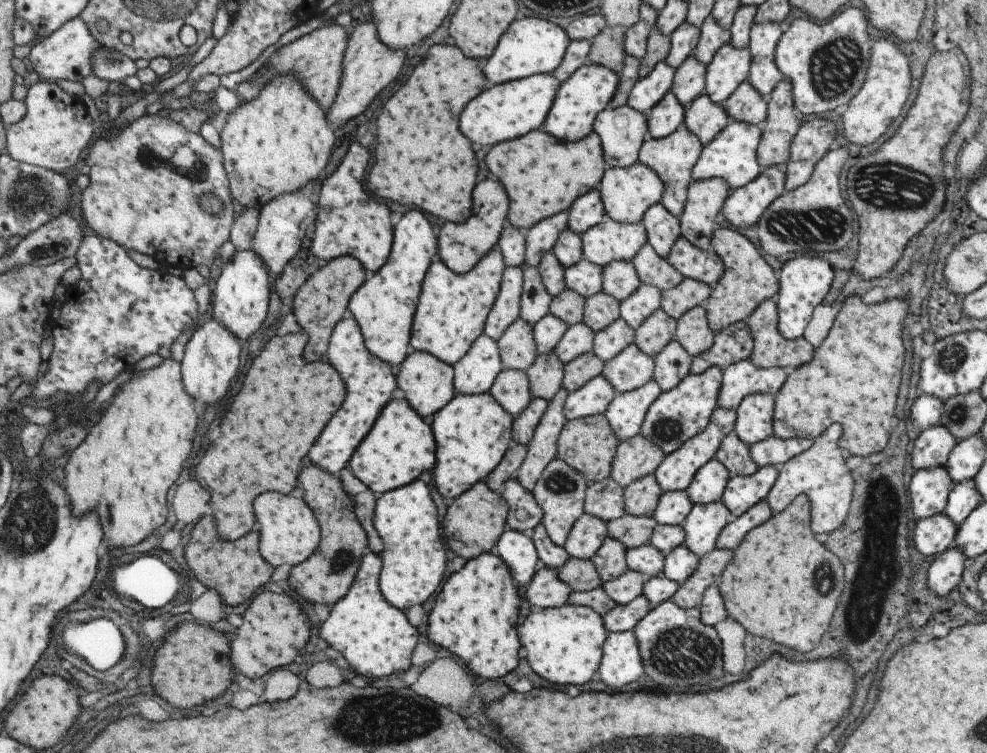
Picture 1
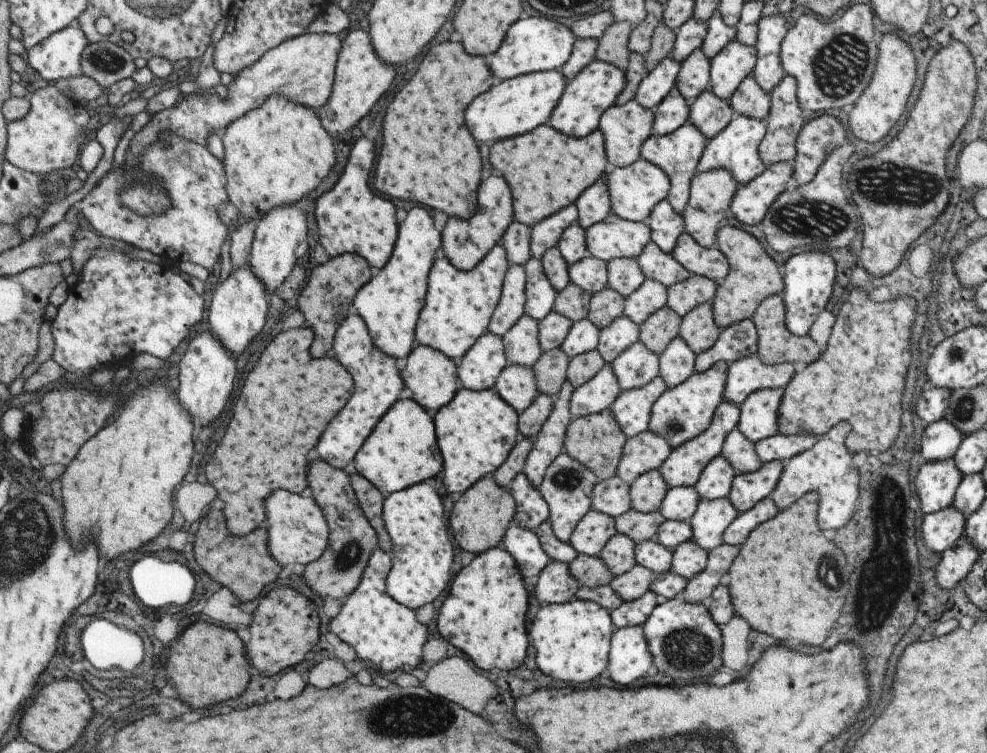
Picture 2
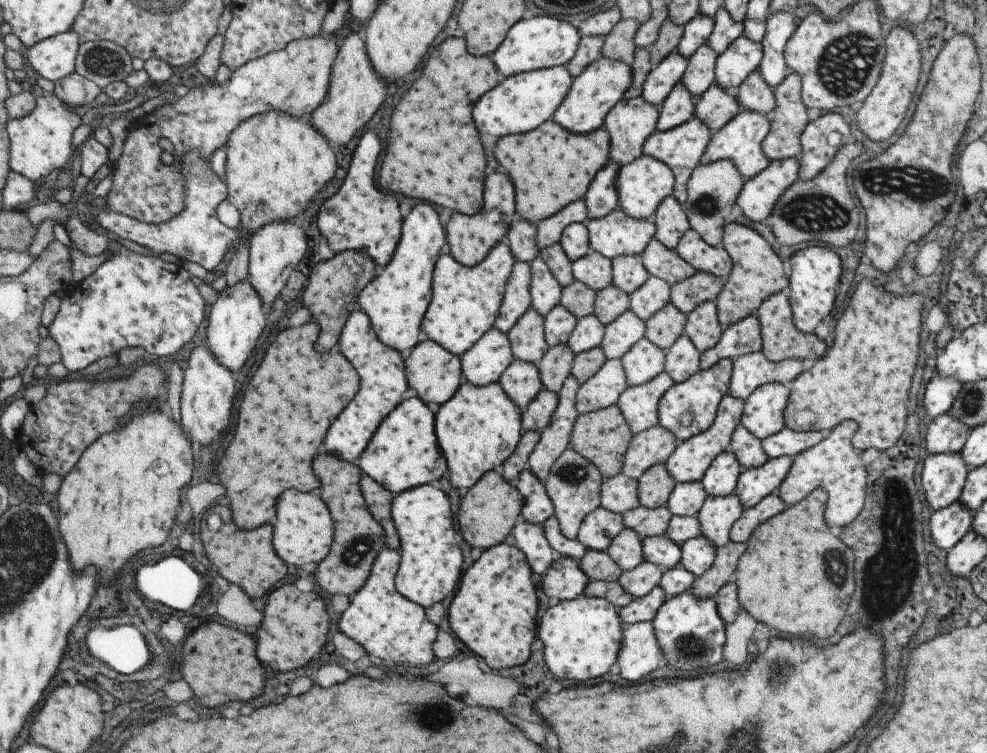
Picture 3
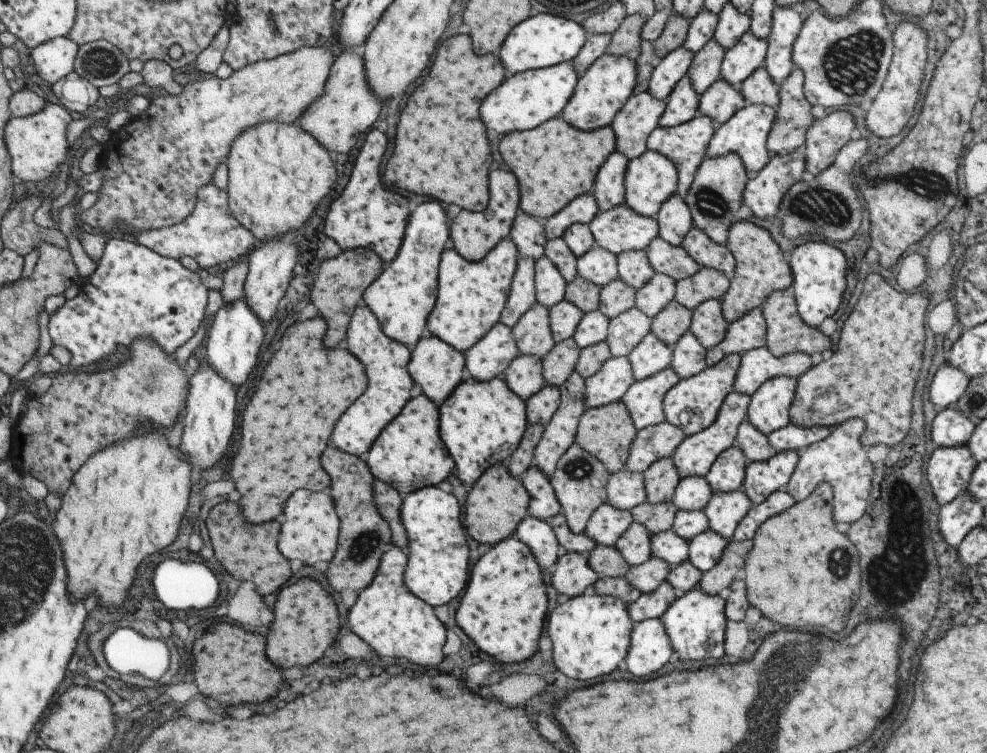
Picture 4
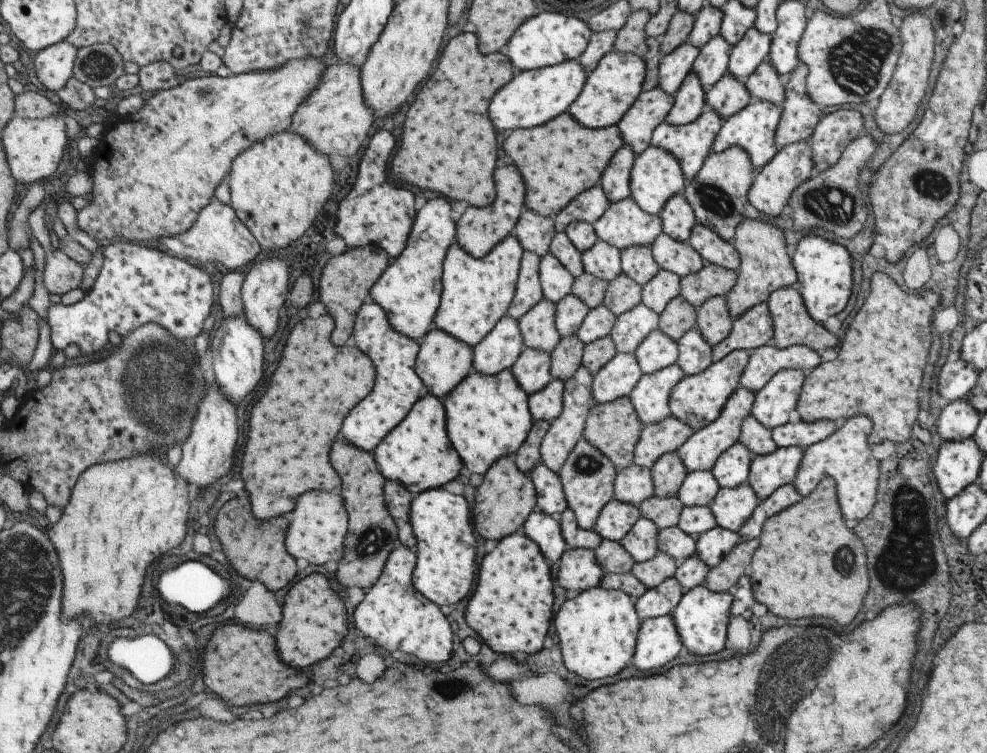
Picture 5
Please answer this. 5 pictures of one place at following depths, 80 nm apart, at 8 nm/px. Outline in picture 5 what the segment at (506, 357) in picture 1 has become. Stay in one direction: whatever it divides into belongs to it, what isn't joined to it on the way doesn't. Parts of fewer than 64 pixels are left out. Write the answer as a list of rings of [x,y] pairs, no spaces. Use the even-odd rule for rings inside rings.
[[[541,299],[523,316],[518,318],[519,332],[524,347],[550,353],[560,341],[554,323],[555,305],[547,299]]]

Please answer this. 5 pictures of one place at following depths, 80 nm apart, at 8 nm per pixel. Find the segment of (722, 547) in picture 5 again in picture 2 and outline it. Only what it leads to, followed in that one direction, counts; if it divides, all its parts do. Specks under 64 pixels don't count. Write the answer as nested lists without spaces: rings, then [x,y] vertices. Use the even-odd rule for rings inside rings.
[[[695,541],[682,542],[672,550],[669,571],[689,580],[705,568],[707,557],[706,550],[702,549]]]

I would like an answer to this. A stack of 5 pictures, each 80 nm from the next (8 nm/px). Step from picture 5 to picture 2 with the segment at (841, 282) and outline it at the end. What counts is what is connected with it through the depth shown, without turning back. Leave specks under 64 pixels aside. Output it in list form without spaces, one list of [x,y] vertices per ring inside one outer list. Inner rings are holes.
[[[803,251],[794,253],[783,264],[783,290],[781,292],[784,304],[785,324],[788,331],[795,336],[808,334],[809,328],[817,315],[824,310],[829,302],[831,289],[834,285],[836,264],[826,251]]]

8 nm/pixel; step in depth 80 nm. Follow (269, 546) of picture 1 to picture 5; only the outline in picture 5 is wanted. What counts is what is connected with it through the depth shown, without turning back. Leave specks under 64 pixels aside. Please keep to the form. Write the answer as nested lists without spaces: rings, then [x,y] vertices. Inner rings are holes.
[[[305,492],[296,500],[296,507],[287,515],[288,530],[284,547],[292,557],[303,558],[312,564],[338,562],[343,554],[344,536],[348,527],[348,516],[344,500],[337,492]]]

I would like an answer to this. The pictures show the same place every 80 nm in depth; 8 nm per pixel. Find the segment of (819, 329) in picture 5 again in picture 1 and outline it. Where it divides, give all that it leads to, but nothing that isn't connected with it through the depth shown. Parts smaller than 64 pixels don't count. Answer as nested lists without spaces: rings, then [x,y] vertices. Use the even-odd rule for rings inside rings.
[[[775,298],[762,300],[745,320],[753,339],[753,348],[748,359],[757,368],[801,366],[811,360],[813,348],[802,336],[796,339],[784,339],[777,330],[777,309]]]

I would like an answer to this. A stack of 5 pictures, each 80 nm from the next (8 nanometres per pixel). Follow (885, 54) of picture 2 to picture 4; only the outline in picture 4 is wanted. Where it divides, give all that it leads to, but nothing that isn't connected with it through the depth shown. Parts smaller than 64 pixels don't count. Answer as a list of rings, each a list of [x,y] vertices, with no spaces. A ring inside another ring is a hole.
[[[901,21],[901,24],[897,24],[897,28],[893,32],[893,44],[895,44],[895,48],[893,48],[887,78],[885,78],[877,98],[873,100],[871,108],[864,114],[866,127],[881,139],[892,137],[901,132],[913,114],[915,102],[919,98],[917,92],[919,92],[926,65],[928,36],[919,25]]]

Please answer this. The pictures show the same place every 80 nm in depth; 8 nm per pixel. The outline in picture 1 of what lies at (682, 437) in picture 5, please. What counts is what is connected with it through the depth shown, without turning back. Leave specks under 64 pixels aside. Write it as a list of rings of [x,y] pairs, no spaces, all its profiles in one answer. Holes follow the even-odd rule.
[[[637,434],[617,445],[610,464],[609,477],[624,488],[642,476],[653,474],[663,457],[661,448]]]

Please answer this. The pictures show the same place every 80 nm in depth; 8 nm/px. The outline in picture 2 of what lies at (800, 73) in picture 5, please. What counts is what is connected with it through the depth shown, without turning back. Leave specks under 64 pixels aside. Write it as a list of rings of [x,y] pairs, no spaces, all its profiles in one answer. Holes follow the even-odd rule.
[[[785,74],[779,84],[769,93],[770,105],[764,118],[766,131],[758,144],[758,155],[761,162],[768,167],[773,163],[790,163],[796,155],[796,138],[804,125],[801,109],[796,99],[796,80],[794,76]]]

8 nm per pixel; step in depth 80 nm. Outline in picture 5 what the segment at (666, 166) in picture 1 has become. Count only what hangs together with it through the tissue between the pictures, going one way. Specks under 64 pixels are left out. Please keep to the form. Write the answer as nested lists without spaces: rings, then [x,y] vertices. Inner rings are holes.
[[[709,106],[705,107],[701,114],[690,123],[684,125],[672,125],[669,123],[659,123],[650,136],[650,145],[665,149],[673,155],[682,170],[682,175],[687,181],[691,180],[701,168],[702,162],[709,154],[710,148],[721,126],[722,119]]]

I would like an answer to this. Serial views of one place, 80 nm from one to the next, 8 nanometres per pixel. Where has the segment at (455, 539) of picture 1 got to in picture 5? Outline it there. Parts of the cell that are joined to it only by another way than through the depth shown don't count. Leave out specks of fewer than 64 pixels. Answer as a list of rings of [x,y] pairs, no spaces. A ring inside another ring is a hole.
[[[512,456],[497,459],[483,474],[475,492],[475,507],[471,512],[471,524],[475,534],[483,538],[501,540],[520,530],[528,514],[535,510],[536,492],[529,475],[522,473]]]

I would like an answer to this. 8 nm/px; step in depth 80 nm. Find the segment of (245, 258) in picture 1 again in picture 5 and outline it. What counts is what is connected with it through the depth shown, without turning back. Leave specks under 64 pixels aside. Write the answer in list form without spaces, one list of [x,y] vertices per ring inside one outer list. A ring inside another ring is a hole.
[[[247,316],[224,318],[211,340],[215,384],[224,390],[224,395],[233,404],[241,404],[247,394],[251,394],[263,380],[265,374],[265,342],[264,336],[253,326]]]

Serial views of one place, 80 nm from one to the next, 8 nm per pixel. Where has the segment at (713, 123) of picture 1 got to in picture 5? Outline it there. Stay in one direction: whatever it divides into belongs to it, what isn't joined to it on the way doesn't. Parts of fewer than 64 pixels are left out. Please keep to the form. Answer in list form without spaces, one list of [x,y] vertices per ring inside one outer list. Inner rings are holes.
[[[725,74],[704,94],[705,107],[713,109],[723,120],[739,112],[753,98],[744,87],[743,80]]]

